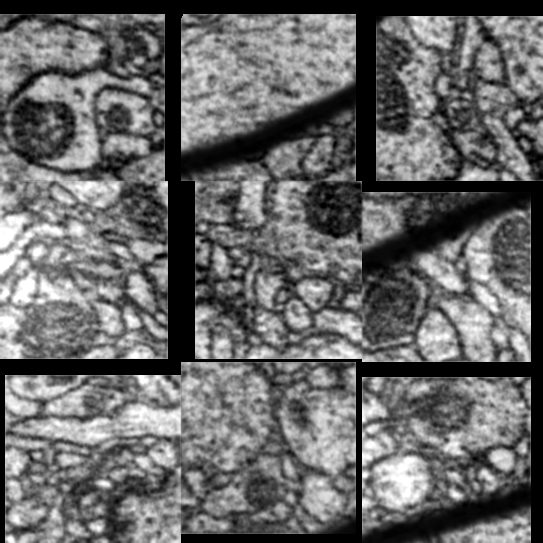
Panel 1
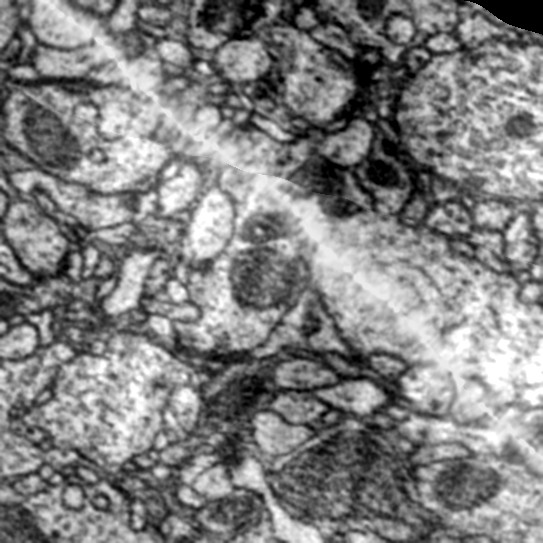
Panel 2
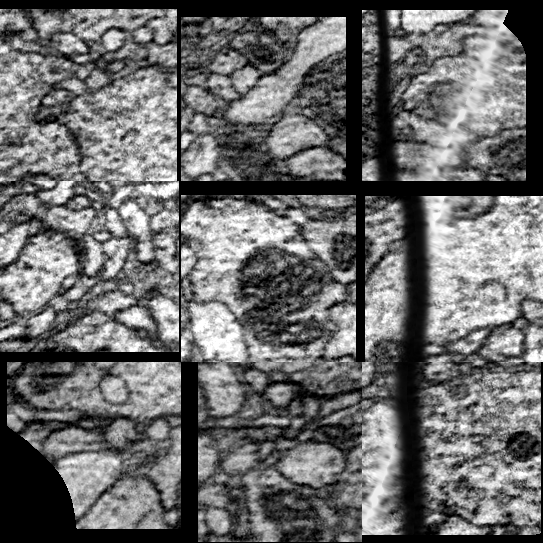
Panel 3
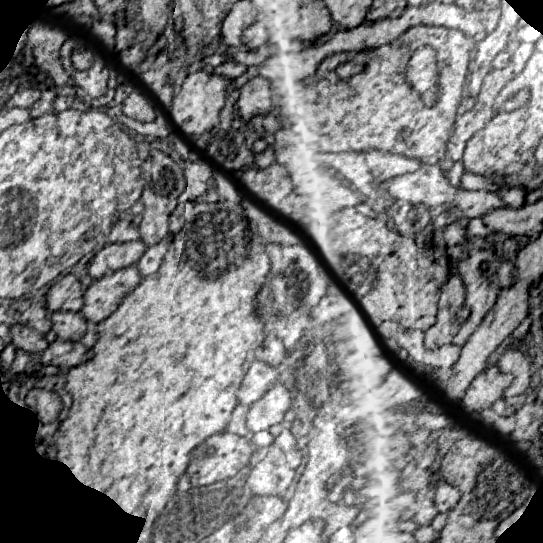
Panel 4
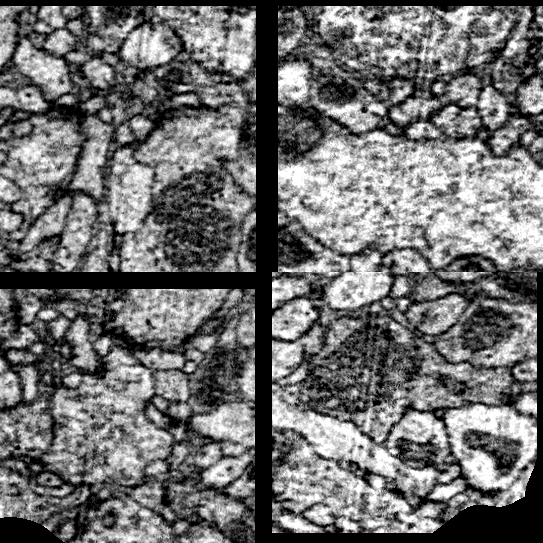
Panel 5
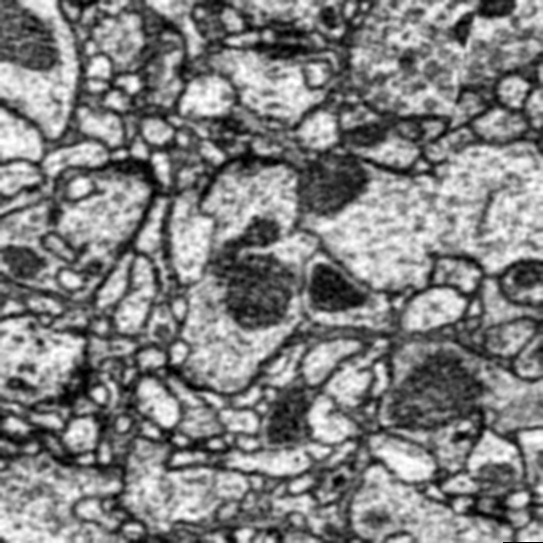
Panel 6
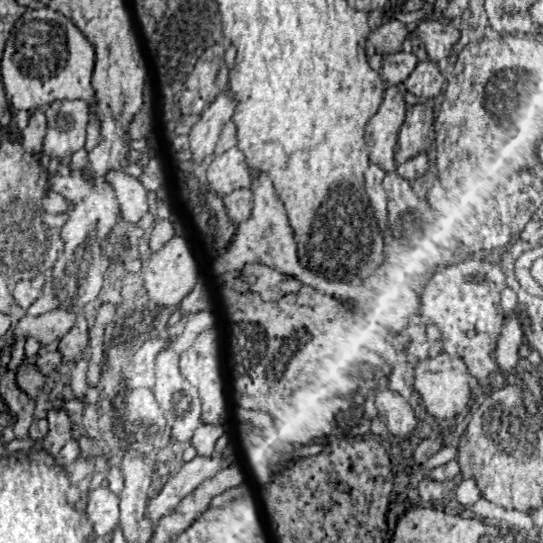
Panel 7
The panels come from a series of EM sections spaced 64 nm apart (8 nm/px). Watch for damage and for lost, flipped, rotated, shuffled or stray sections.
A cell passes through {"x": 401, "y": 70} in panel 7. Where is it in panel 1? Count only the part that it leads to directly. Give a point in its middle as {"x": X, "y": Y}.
{"x": 297, "y": 316}

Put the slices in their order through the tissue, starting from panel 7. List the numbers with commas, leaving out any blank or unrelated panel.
7, 1, 4, 6, 5, 3, 2

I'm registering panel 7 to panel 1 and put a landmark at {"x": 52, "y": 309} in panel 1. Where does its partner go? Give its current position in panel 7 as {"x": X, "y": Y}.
{"x": 44, "y": 231}

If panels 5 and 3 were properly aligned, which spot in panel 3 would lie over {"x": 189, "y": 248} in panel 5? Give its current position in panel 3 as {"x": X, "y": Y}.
{"x": 263, "y": 272}

